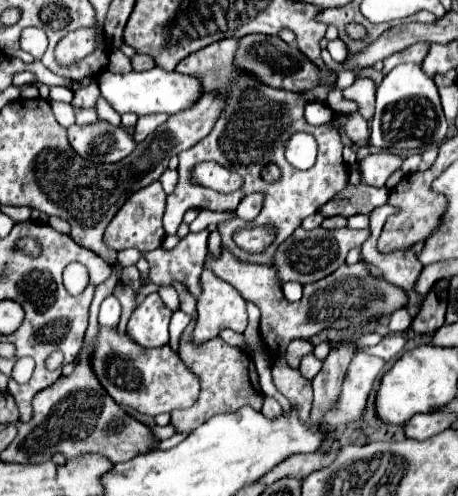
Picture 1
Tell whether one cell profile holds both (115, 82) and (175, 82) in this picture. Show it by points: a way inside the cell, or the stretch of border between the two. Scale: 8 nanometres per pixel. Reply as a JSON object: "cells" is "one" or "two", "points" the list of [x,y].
{"cells":"one","points":[[147,89]]}

